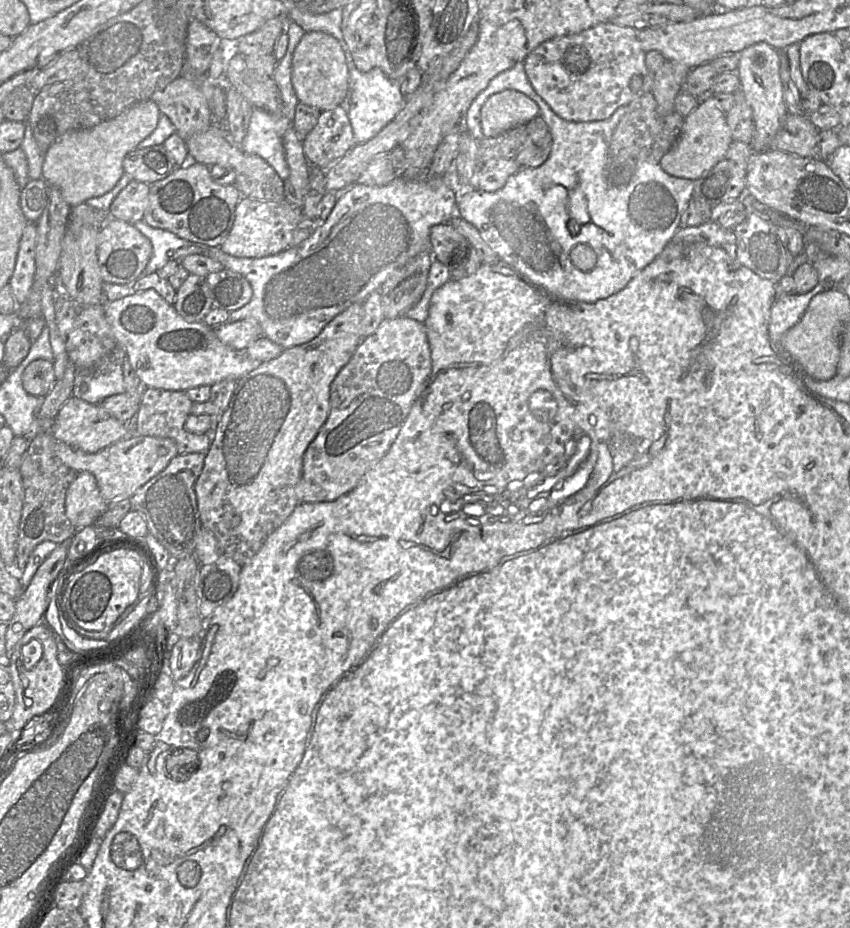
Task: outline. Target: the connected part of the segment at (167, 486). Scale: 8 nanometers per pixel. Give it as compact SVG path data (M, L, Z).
M205 453L178 454L163 471L129 498L131 509L143 515L148 532L167 550L172 559L194 554L197 537L202 528L195 483L204 467L205 456Z

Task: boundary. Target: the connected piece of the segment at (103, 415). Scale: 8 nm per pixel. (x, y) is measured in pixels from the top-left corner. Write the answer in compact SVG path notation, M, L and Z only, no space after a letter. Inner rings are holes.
M71 396L54 418L51 433L58 442L66 443L86 453L97 453L122 439L136 435L135 417L121 422L100 404L91 404Z

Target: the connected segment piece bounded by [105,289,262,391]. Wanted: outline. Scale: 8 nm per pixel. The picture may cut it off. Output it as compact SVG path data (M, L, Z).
M154 289L135 292L122 299L107 302L105 304L105 315L111 326L114 338L117 344L121 345L127 354L129 362L133 367L138 377L146 384L148 388L163 389L169 391L188 391L191 388L199 386L212 386L213 384L223 380L238 381L249 372L254 370L259 363L250 359L244 352L239 352L221 342L213 332L213 329L207 326L204 322L187 322L175 310L173 305L168 304Z

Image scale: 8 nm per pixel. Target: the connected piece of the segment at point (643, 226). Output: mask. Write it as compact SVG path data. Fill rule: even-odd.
M524 61L516 63L512 68L499 73L488 84L488 86L480 92L473 100L468 110L465 113L463 120L463 128L470 133L477 142L484 139L481 128L481 109L486 100L499 92L504 90L519 91L531 100L533 100L539 107L539 115L546 122L549 132L552 136L552 149L546 162L537 168L520 168L515 174L511 175L503 188L495 192L484 192L481 190L472 190L461 197L457 197L457 215L462 219L472 224L480 233L481 238L487 245L497 254L497 256L509 266L513 267L528 283L530 283L539 292L542 292L557 300L568 302L595 302L605 299L620 290L622 290L628 282L644 267L651 263L663 251L665 246L672 239L676 231L680 228L680 219L692 199L694 181L690 179L677 178L667 174L659 163L642 162L636 168L629 184L625 186L617 186L608 181L607 178L607 160L609 145L612 134L618 125L621 118L625 115L626 106L619 107L609 118L599 121L591 122L572 122L559 117L545 100L537 94L530 84L525 73Z

